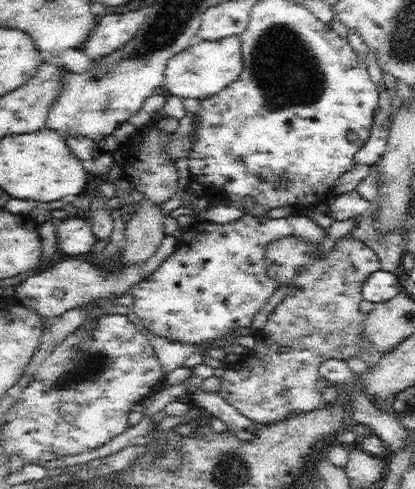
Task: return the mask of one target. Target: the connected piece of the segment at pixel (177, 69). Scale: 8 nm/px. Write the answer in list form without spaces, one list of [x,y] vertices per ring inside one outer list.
[[[226,36],[216,41],[204,39],[194,46],[187,46],[167,60],[162,86],[169,94],[179,96],[181,99],[206,100],[216,97],[223,88],[236,80],[240,71],[241,54],[238,36]]]

